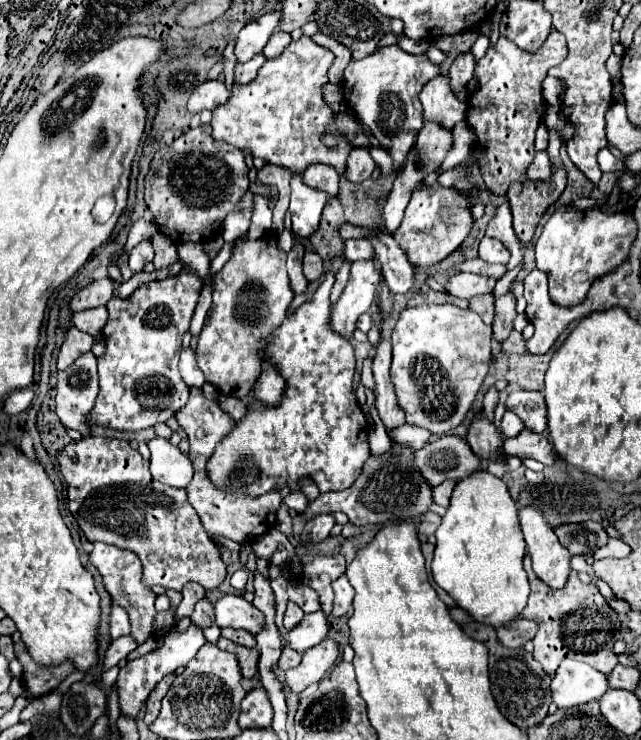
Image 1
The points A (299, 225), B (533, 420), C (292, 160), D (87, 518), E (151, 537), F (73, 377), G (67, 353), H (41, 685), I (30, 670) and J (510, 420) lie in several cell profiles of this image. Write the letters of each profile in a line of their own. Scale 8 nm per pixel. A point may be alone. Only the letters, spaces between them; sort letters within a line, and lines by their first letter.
A
B
C
D E
F
G
H I
J

